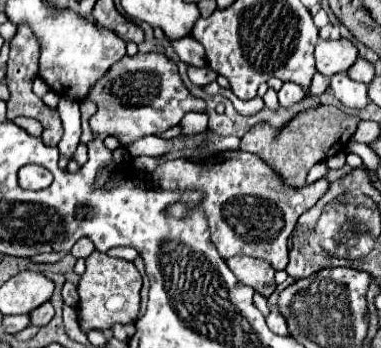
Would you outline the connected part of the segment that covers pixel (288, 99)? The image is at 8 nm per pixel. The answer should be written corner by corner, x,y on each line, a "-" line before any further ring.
293,81
283,83
283,87
279,89
279,103
281,105
293,105
297,101
301,101
305,97
303,89
299,85
293,85

